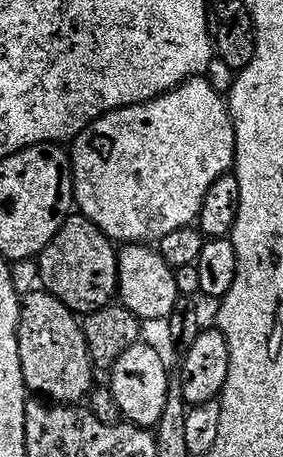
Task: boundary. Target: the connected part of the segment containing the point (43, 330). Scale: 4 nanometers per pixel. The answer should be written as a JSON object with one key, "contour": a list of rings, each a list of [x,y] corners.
{"contour":[[[44,290],[24,297],[21,306],[19,339],[21,369],[30,393],[42,392],[65,406],[73,406],[89,392],[93,384],[93,360],[89,337],[82,321],[63,302]]]}

